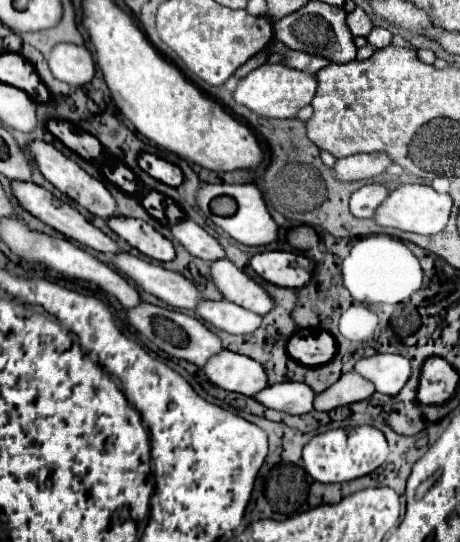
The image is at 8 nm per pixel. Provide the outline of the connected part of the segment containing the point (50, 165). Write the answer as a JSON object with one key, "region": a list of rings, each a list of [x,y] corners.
{"region":[[[33,140],[27,144],[29,154],[33,158],[33,162],[37,164],[37,168],[41,170],[41,174],[55,186],[59,188],[65,196],[69,196],[71,200],[75,200],[79,206],[83,206],[85,210],[89,210],[91,214],[107,220],[109,216],[117,216],[117,206],[113,196],[109,194],[109,190],[105,188],[105,184],[93,176],[89,176],[79,164],[75,164],[71,158],[63,156],[55,146],[43,142],[43,140]]]}

